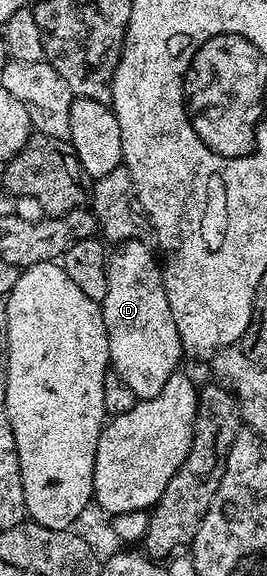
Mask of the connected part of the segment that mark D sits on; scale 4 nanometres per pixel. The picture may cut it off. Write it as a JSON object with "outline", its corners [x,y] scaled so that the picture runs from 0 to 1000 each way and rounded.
{"outline":[[[483,417],[404,451],[404,498],[382,526],[404,578],[416,641],[502,681],[513,694],[573,691],[622,674],[622,660],[663,648],[682,623],[667,569],[614,505],[614,470],[539,417]]]}

